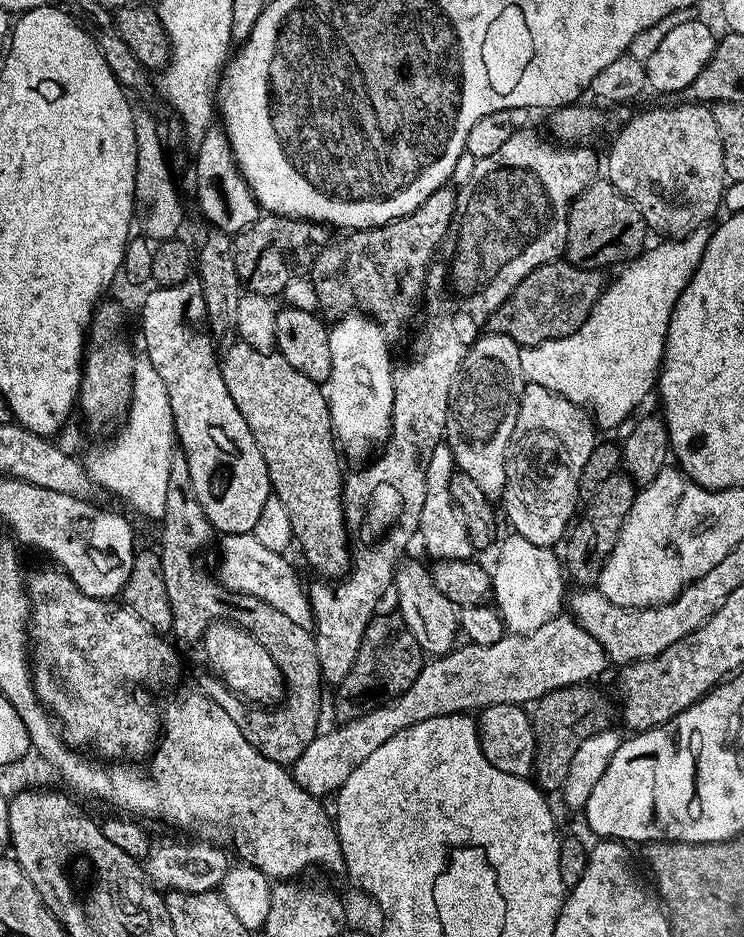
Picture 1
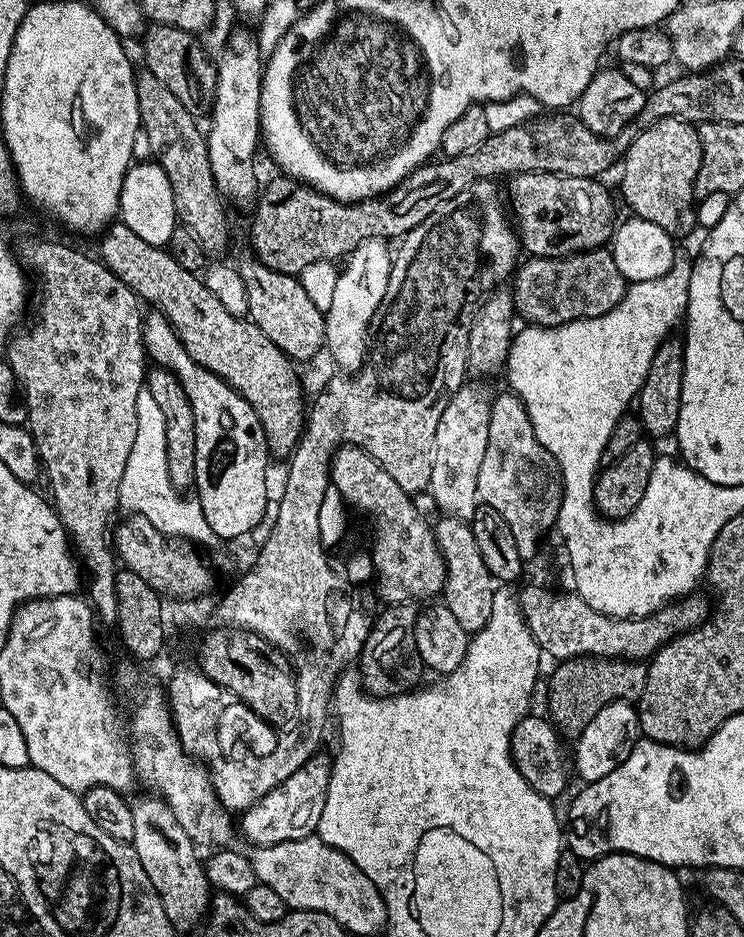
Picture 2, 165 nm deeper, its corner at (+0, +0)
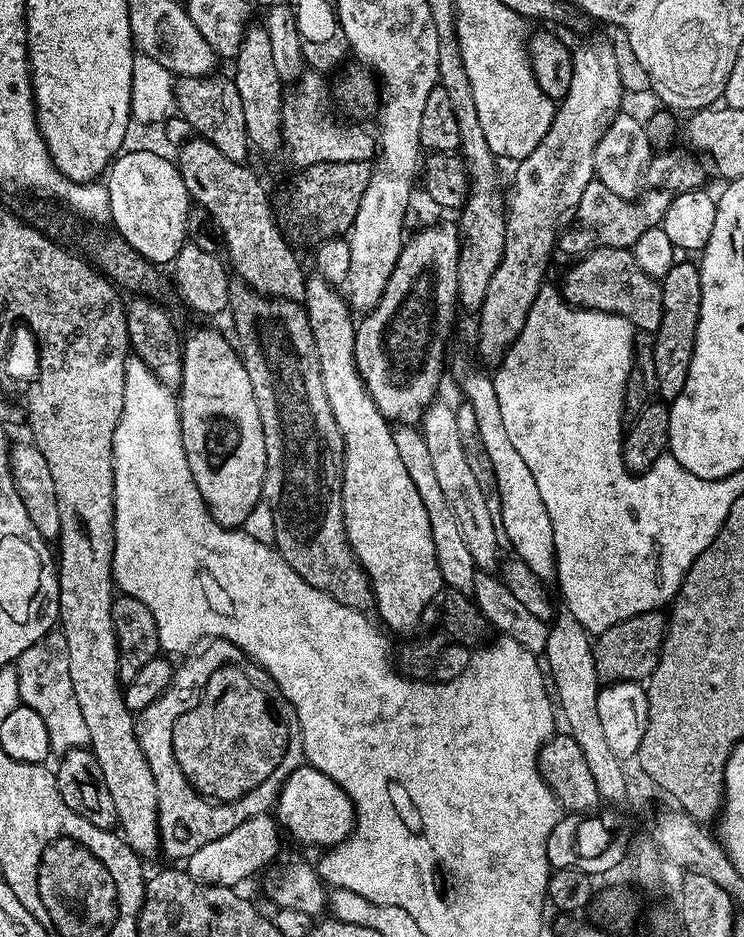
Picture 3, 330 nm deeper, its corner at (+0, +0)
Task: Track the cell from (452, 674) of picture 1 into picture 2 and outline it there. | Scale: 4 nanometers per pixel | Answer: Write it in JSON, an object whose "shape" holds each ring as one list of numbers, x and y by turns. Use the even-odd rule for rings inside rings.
{"shape":[[315,754,307,762,300,764,298,770,290,774,290,778,274,786,274,790,256,801,238,820,239,831,240,828,244,831,249,845,265,848,278,842,294,842,313,835,322,818,322,806,326,806,326,790,330,786,331,773,329,757]]}

